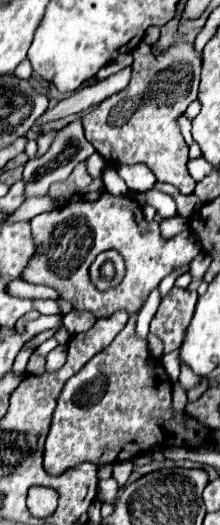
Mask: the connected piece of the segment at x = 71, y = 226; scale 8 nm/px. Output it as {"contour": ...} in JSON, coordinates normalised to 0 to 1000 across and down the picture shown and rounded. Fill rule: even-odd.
{"contour":[[[473,364],[436,383],[345,383],[182,406],[136,421],[136,429],[164,486],[127,497],[100,531],[273,554],[273,566],[318,573],[345,592],[409,592],[445,608],[527,592],[582,592],[582,600],[618,596],[745,528],[864,505],[909,482],[909,463],[891,478],[891,448],[873,440],[827,440],[782,455],[736,455],[718,425],[664,421],[645,390],[627,390],[618,379],[573,371],[518,375],[491,364]],[[473,474],[536,474],[573,497],[573,528],[500,554],[445,554],[400,528],[400,509],[427,497],[427,486]]]}

